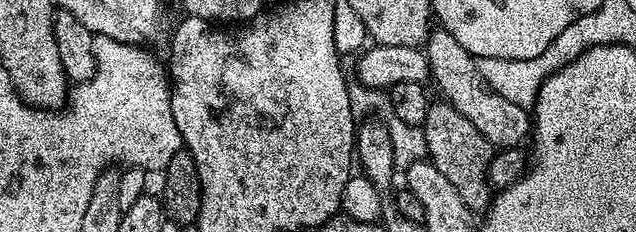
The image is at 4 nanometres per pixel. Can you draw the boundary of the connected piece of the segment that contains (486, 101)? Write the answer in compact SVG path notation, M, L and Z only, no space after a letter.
M440 26L435 27L426 40L424 51L430 63L433 83L438 83L439 90L446 95L443 96L445 103L460 110L460 114L464 114L464 118L468 118L468 122L472 122L472 126L476 126L476 130L480 130L480 134L484 134L484 138L488 138L495 149L517 148L523 143L521 140L525 136L527 139L532 130L531 113L516 106L516 102L508 102L504 94L496 94L496 90L492 90L488 82L484 82L478 69L478 60L468 50L464 50L464 46L460 46L460 42L452 38L452 34L448 34Z

